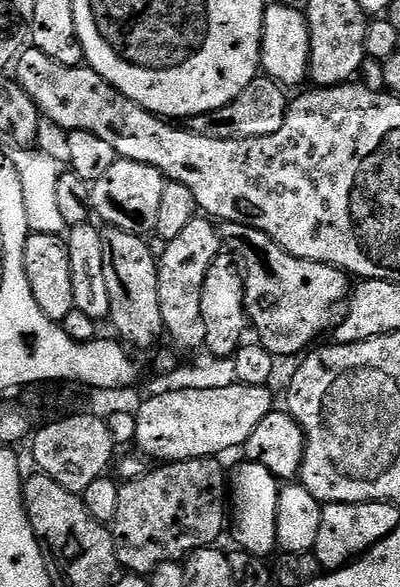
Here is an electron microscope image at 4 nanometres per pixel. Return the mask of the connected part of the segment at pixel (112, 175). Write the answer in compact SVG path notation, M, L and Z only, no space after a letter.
M114 161L105 175L100 175L100 179L90 185L91 214L99 217L103 226L139 235L149 234L156 227L156 214L160 211L160 198L164 195L166 182L156 167L135 161Z

